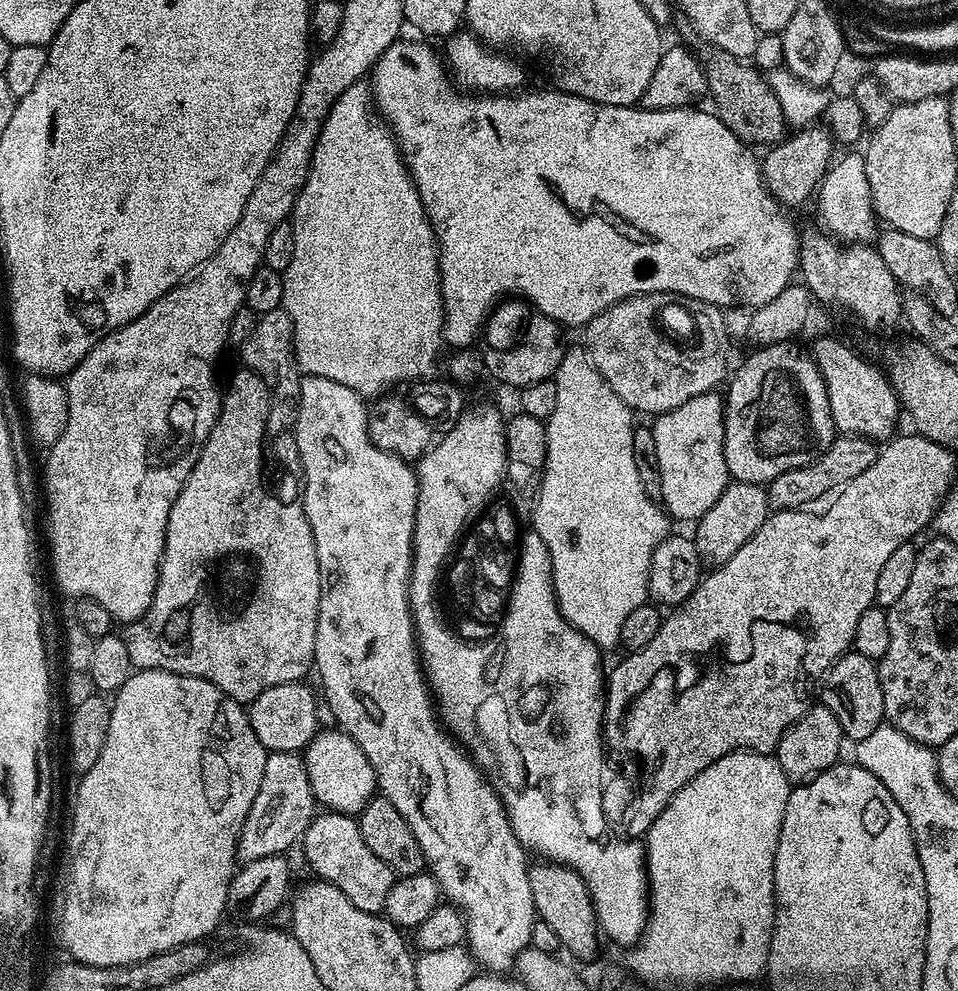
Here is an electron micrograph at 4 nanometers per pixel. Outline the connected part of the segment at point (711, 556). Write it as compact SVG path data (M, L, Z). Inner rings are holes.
M729 483L722 490L718 502L706 510L706 514L695 521L694 539L701 561L708 566L722 566L738 551L754 533L768 521L770 505L767 491L758 484Z

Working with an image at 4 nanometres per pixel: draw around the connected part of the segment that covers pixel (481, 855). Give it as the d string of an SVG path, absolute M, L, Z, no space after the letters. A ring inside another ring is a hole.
M304 376L300 382L300 402L295 409L296 415L296 444L294 452L298 457L298 468L304 471L302 478L302 499L304 513L310 522L310 530L314 534L314 546L318 550L318 570L320 571L320 601L318 602L318 630L314 642L315 675L320 675L320 684L324 687L322 700L328 703L332 716L337 720L339 727L366 754L370 766L376 775L376 787L379 795L406 818L406 826L414 834L418 846L424 855L427 871L431 873L440 888L443 899L457 907L464 914L464 934L466 947L472 953L472 959L481 969L492 974L504 974L515 965L518 954L530 945L530 930L536 921L536 907L534 898L530 894L530 878L528 870L529 861L524 861L526 849L518 842L512 833L508 815L500 795L496 793L487 776L474 763L467 751L449 733L434 707L434 697L429 689L424 674L422 661L418 655L418 641L416 639L416 626L412 623L412 606L408 603L408 581L412 578L412 535L416 525L416 474L413 465L394 452L379 449L371 441L368 432L370 415L365 397L359 392L350 390L350 386L342 386L342 382L330 382L330 378L317 376Z

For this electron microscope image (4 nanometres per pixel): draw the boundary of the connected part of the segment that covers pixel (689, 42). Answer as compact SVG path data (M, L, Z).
M678 6L673 7L671 27L676 28L677 34L685 40L681 41L696 53L708 79L710 100L716 103L714 105L715 111L721 122L734 135L752 146L757 146L756 144L775 146L785 139L784 119L786 119L786 113L784 106L782 101L776 97L776 88L773 85L768 85L769 77L765 73L751 63L745 62L741 57L709 44Z

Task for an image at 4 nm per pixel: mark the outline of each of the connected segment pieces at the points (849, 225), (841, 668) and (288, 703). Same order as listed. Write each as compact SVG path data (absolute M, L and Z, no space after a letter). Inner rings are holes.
M863 155L844 156L839 160L840 157L829 167L814 200L816 212L820 215L820 224L824 227L821 229L841 242L872 242L876 236L878 217L872 207L870 182L866 182Z
M849 650L832 665L823 677L824 689L820 696L823 707L829 708L838 718L845 737L855 742L874 734L880 724L885 723L882 702L882 682L877 661L866 658L866 654Z
M307 683L283 684L270 686L270 690L262 690L258 698L247 705L248 721L262 746L270 752L295 752L308 747L309 742L315 738L320 724L320 712L316 709L318 696L307 688Z

